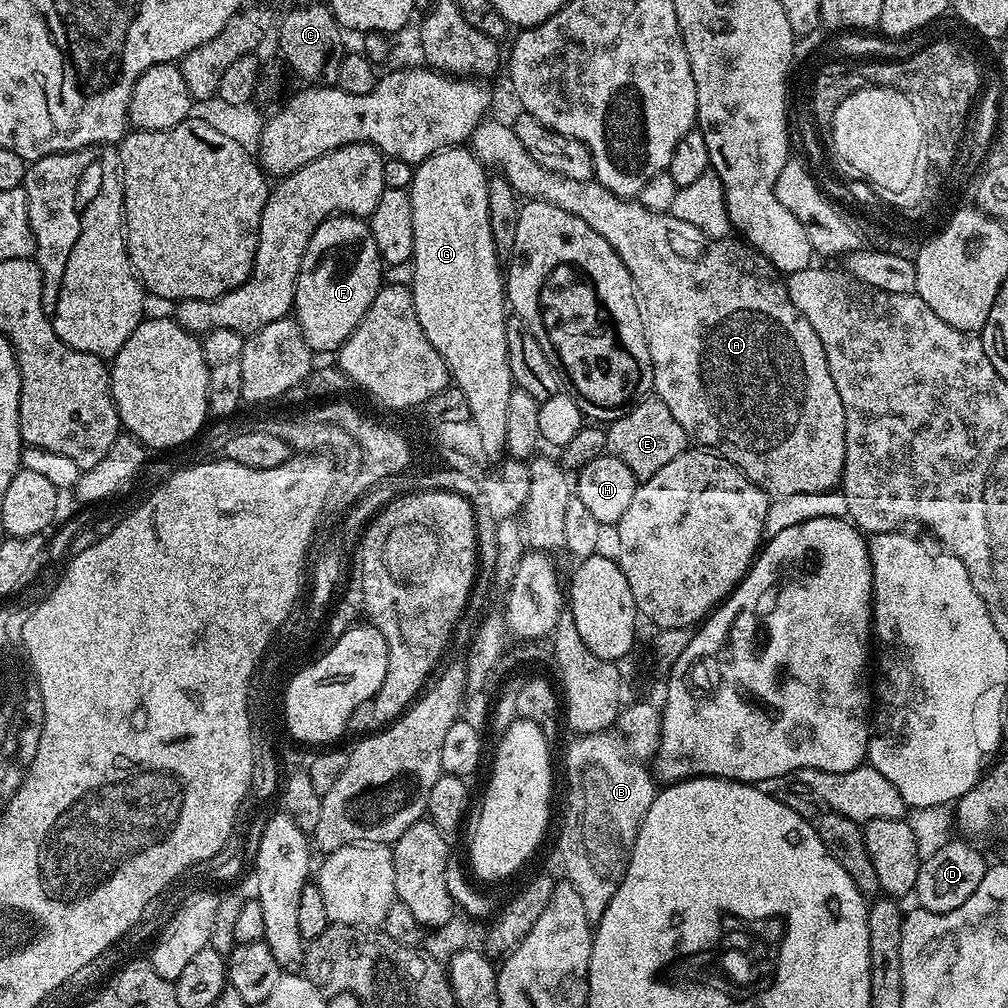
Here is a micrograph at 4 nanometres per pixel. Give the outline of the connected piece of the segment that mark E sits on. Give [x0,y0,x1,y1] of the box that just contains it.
[606,394,690,481]

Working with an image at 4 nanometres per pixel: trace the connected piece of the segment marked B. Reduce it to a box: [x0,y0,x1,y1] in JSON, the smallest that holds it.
[560,730,658,926]

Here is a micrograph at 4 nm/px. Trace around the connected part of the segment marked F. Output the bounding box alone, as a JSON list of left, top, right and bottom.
[292,214,382,354]

